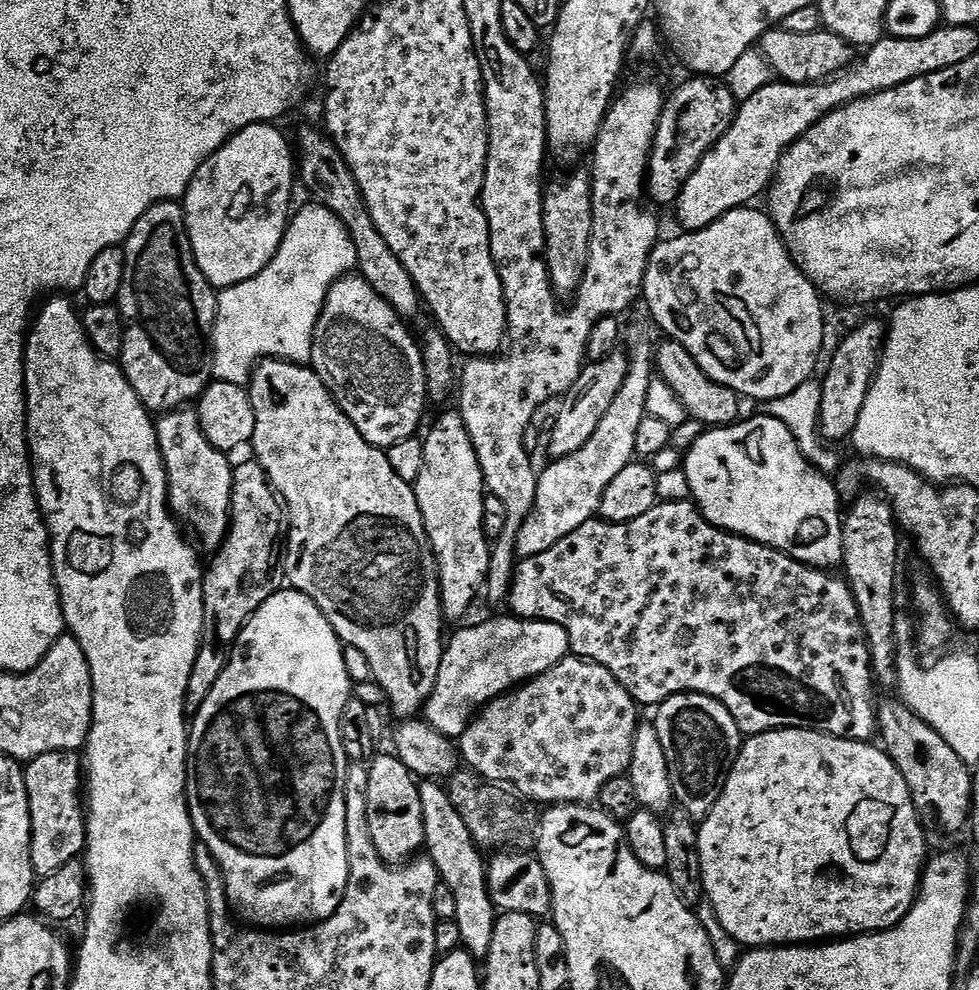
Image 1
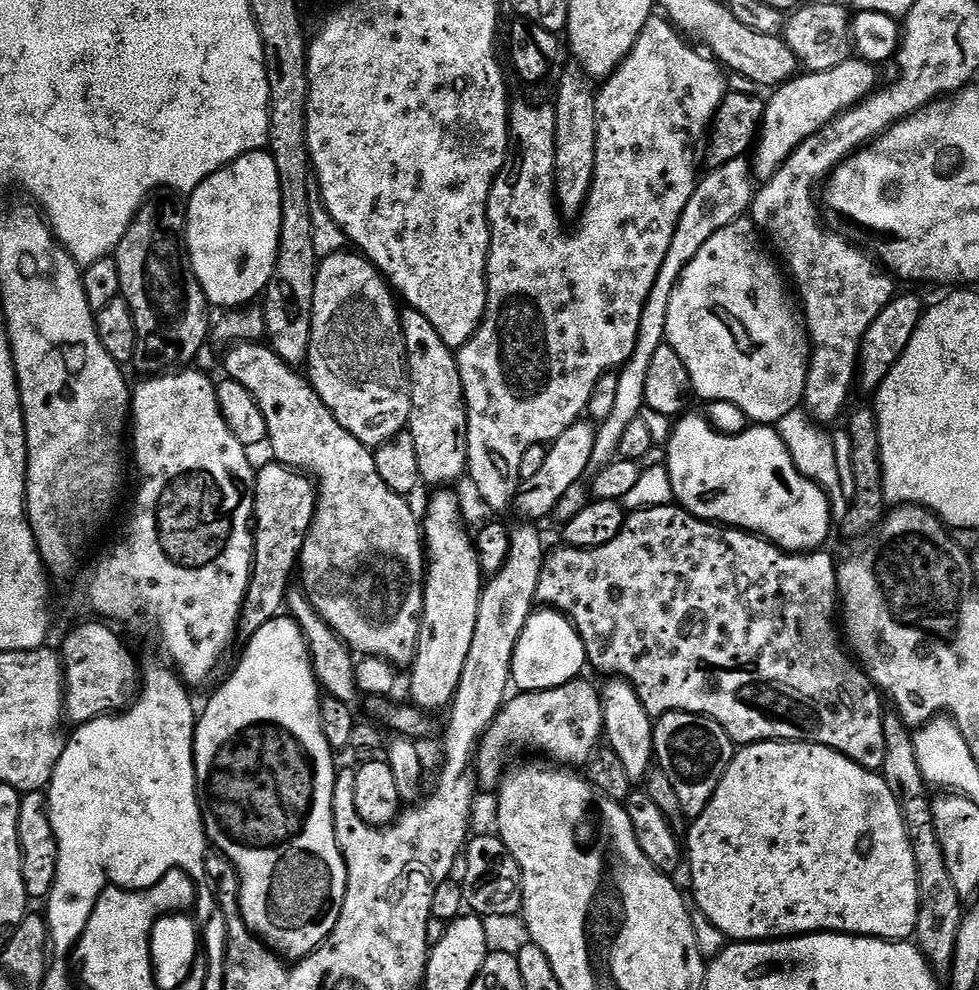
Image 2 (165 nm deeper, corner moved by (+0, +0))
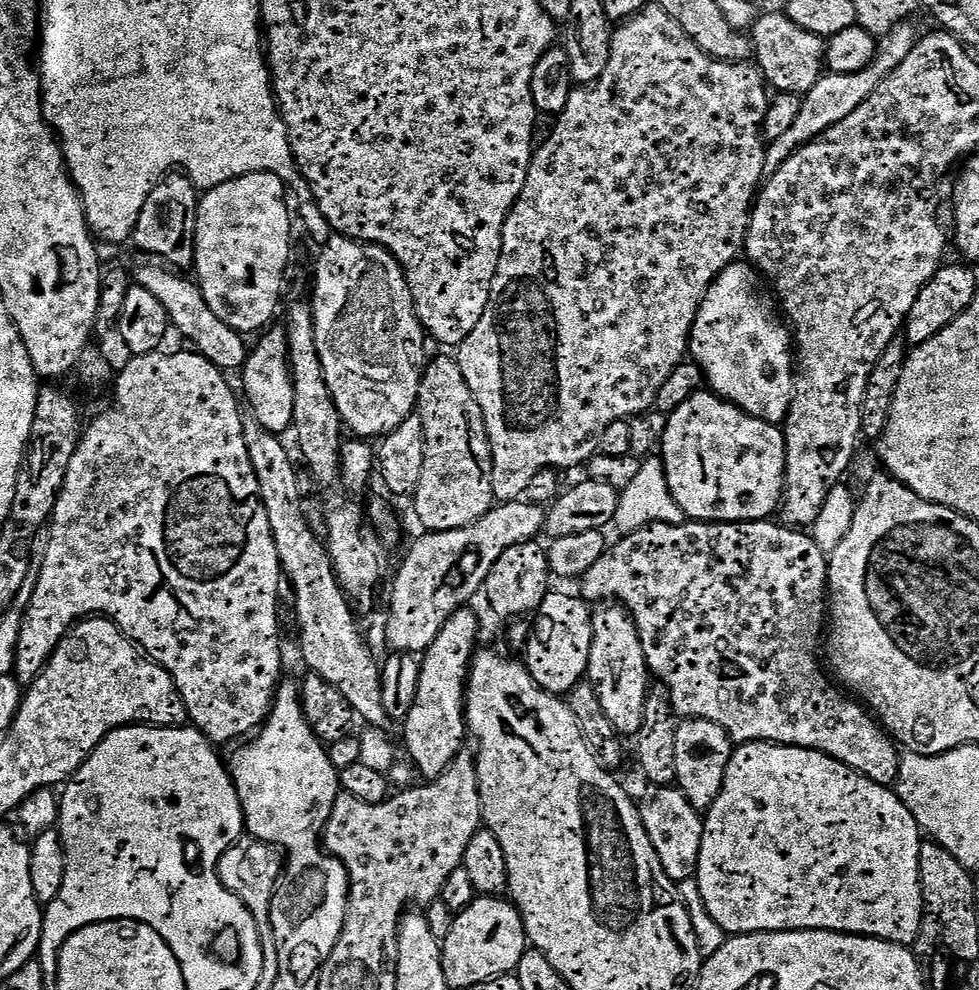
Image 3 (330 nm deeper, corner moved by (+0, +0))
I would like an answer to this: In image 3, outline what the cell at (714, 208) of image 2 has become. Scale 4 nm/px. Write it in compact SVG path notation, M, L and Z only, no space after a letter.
M912 22L898 24L887 36L879 41L875 56L858 71L850 74L821 75L820 80L814 87L807 89L806 95L801 99L798 118L795 119L790 130L787 130L786 134L782 134L781 137L773 139L767 145L767 167L772 170L779 168L780 163L786 158L790 158L802 145L815 140L830 126L842 122L842 118L854 114L854 110L858 110L858 106L862 106L862 102L866 102L866 98L870 98L872 91L903 62L906 54L916 44L917 39L918 31L916 32Z

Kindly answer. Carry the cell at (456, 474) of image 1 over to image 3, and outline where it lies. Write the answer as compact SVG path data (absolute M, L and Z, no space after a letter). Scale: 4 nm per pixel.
M465 606L458 609L441 628L441 632L420 660L420 677L418 678L418 694L416 705L410 710L408 717L403 720L404 744L412 755L418 771L424 778L435 778L448 771L466 740L466 685L468 673L472 667L472 657L477 651L476 639L480 636L480 620L471 612L472 608Z

